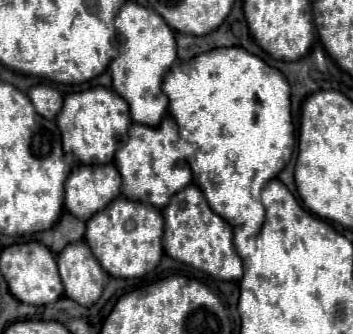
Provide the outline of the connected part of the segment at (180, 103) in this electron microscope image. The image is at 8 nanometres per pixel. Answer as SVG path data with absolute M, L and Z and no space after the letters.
M216 48L216 50L210 50L206 54L196 56L188 64L182 64L182 66L176 64L168 72L168 76L164 78L162 90L170 98L168 112L170 112L170 116L174 116L174 120L178 124L180 146L186 148L186 160L188 160L188 164L192 168L194 184L198 184L198 188L206 196L206 202L210 204L210 208L214 212L218 212L218 216L222 216L222 220L226 220L230 226L244 226L244 224L260 226L264 222L264 206L260 202L260 192L266 186L266 182L276 178L280 174L280 170L290 162L292 150L294 150L294 126L292 126L292 116L290 116L290 86L288 86L286 78L282 76L282 72L278 72L276 68L270 68L266 62L262 62L258 56L252 56L244 48Z

